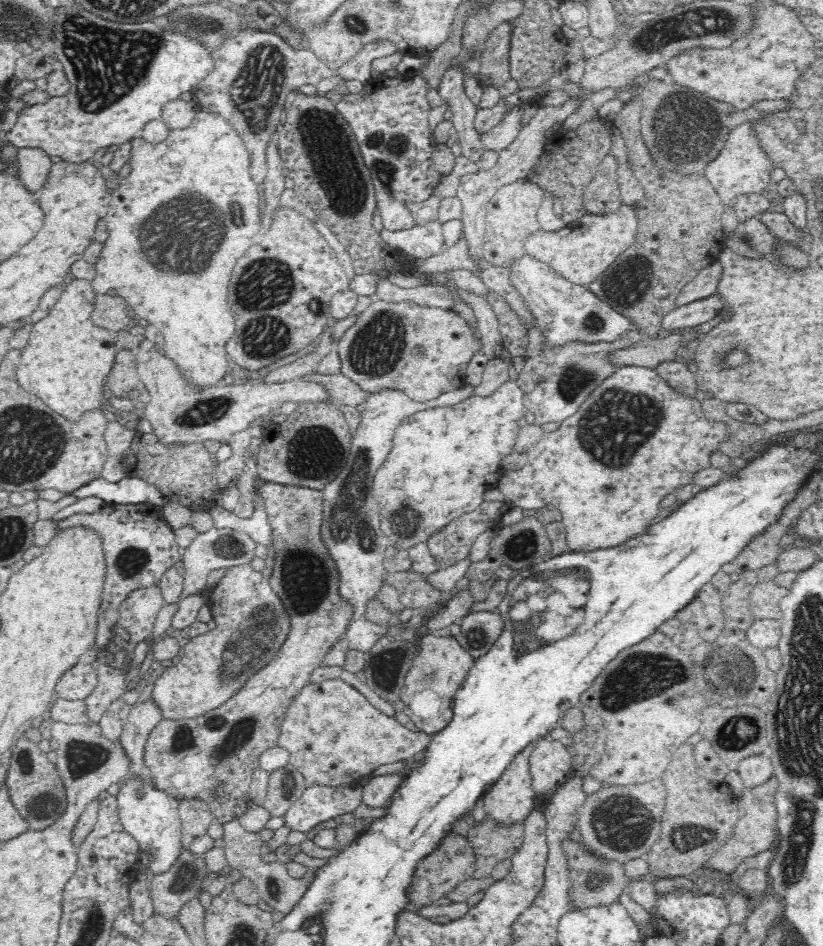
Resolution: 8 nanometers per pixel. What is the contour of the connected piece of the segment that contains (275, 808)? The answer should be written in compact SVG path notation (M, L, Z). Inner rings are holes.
M295 767L269 773L268 792L263 807L270 816L284 817L304 790L308 788L305 778Z

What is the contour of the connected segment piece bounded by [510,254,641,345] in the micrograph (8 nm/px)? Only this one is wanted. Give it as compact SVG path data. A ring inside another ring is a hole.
M528 254L515 260L510 270L510 280L516 290L524 293L528 309L532 309L538 327L544 331L546 341L552 345L569 340L612 342L620 335L624 335L624 332L632 330L641 332L640 326L630 317L602 302L595 294L588 292L586 286L562 278L545 262Z

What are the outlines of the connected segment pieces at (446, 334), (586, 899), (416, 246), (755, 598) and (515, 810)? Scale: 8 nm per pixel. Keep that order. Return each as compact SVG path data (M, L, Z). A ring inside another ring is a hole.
M374 299L362 314L344 325L336 350L341 359L341 373L364 391L370 393L378 392L380 388L396 388L411 400L423 404L465 383L466 368L482 350L483 339L478 336L476 326L470 326L468 320L450 308L429 307L414 301L390 303Z
M569 839L563 844L563 850L569 861L569 872L572 886L573 909L596 908L596 905L617 904L620 896L624 896L630 884L626 878L624 863L606 859L593 852L582 841Z
M437 219L396 232L383 227L379 233L391 251L408 252L416 258L436 257L445 249L442 224Z
M773 581L760 582L750 592L750 610L758 620L780 618L780 600L788 596L790 588L775 584Z
M531 744L512 760L506 772L484 792L485 816L498 826L524 822L535 809L535 798L529 778L528 757Z

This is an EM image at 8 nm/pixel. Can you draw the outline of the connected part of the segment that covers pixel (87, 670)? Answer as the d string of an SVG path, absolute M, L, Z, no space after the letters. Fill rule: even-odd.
M78 663L67 670L56 684L56 697L66 700L82 700L88 698L98 684L96 664Z

